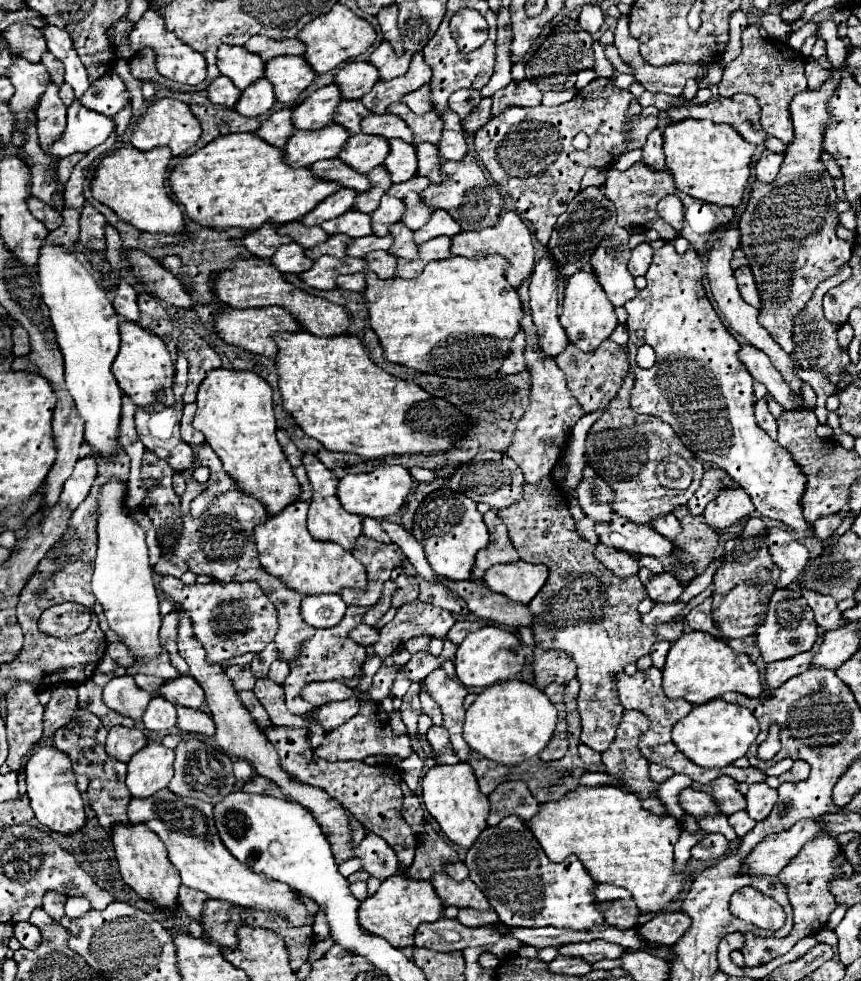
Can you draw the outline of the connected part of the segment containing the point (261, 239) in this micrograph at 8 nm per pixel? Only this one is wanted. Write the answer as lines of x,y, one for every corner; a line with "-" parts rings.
267,225
261,227
259,231
251,231
243,237
243,247
247,251
251,251
251,255
261,257
261,259
269,259
275,255
275,251
279,249
279,245
289,243
291,239
283,239
283,235
279,235
275,231
275,227

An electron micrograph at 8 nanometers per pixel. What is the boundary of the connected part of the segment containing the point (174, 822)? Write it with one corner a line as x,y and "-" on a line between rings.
161,789
151,797
131,797
127,807
129,823
139,825
145,823
167,847
169,861
181,873
183,885
199,889
207,893
211,899
229,901
241,907
257,909
257,911
277,911
287,915
291,925
303,925
309,921
307,909
303,903
297,901
291,887
279,883
271,877
259,875
251,871
247,865
237,861
227,847
221,843
215,821
213,821
213,805
193,799
193,797
179,797
169,789

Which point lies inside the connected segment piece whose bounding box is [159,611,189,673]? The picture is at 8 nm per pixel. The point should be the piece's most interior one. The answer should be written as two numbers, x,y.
168,633

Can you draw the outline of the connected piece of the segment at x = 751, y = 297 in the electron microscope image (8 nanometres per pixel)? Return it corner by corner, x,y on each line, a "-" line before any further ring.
739,267
739,269
735,271
735,279
737,279
737,283
739,283
741,297
743,297
749,305
761,309
763,303
761,303
761,297
759,297
759,291
757,291
757,285
755,285
755,279
753,279
751,269
749,269
749,267

